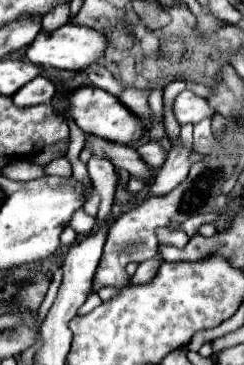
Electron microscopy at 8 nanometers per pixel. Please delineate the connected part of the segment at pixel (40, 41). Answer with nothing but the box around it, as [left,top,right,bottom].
[25,24,105,70]

